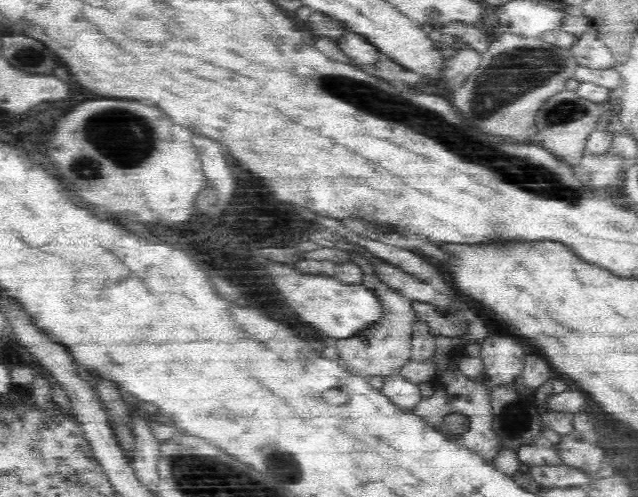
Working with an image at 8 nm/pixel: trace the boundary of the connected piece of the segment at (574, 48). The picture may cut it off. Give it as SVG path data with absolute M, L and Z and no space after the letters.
M590 27L571 46L571 51L577 63L587 69L609 69L618 65L615 55Z

